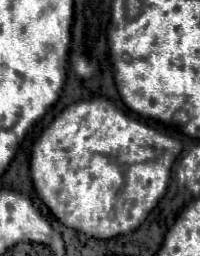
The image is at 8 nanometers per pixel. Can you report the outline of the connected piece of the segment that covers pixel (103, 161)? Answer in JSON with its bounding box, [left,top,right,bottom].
[30,98,182,240]

